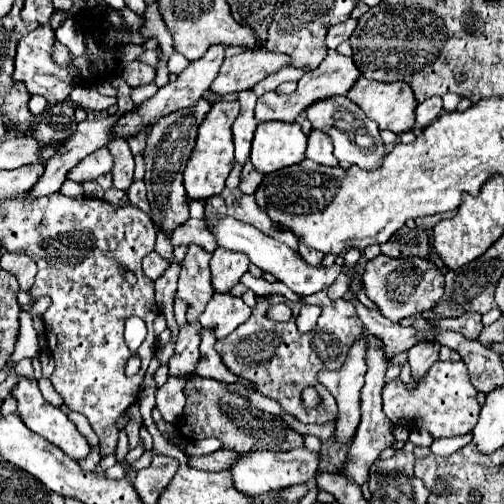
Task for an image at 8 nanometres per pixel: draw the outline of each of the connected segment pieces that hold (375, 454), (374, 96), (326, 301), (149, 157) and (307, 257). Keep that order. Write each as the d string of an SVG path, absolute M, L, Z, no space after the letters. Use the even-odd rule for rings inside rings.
M367 336L367 340L369 340L369 348L367 348L369 370L365 376L365 386L361 390L361 424L357 428L357 434L355 434L353 444L351 444L349 458L345 462L345 470L343 470L343 474L357 484L363 484L367 480L367 472L369 472L371 462L375 462L379 458L379 454L395 442L393 424L381 410L381 388L383 388L383 376L387 370L387 358L383 358L383 350L379 350L379 344L375 342L375 338Z
M359 76L357 82L351 86L351 90L347 92L347 98L351 102L355 102L367 118L375 120L379 124L379 130L391 130L395 134L403 134L403 132L413 130L413 126L415 126L415 106L417 106L417 102L415 102L413 90L405 82L383 84L383 82Z
M319 292L315 296L321 296L323 312L317 320L317 328L311 332L303 334L297 330L295 320L299 316L299 308L303 302L289 302L283 296L257 296L257 304L255 304L257 310L253 310L251 318L243 326L239 326L239 330L231 332L223 340L217 340L215 344L215 350L221 354L225 366L231 372L251 380L263 396L277 400L285 412L293 414L299 422L305 422L305 424L311 424L311 422L325 424L335 420L335 398L331 396L327 388L323 388L317 382L317 372L321 368L337 370L343 364L343 358L347 356L351 342L359 338L359 328L363 328L357 312L353 310L355 306L351 302L343 298L331 300L327 292ZM277 302L285 302L287 306L293 308L293 316L289 322L279 324L265 316L269 306ZM309 386L313 386L321 398L319 406L315 408L303 408L303 402L301 402L301 392Z
M201 98L195 102L195 106L187 110L177 110L173 114L167 114L151 126L149 136L147 136L147 148L145 148L145 186L147 186L147 198L151 204L151 218L153 224L171 238L173 230L189 220L189 208L187 208L187 198L183 190L183 166L187 164L189 154L193 152L195 138L197 138L197 128L205 120L207 112L211 110L211 102Z
M299 242L299 254L303 256L303 260L305 260L305 262L311 262L313 266L319 266L319 264L321 264L321 260L323 260L323 254L321 254L321 252L307 248L303 242Z

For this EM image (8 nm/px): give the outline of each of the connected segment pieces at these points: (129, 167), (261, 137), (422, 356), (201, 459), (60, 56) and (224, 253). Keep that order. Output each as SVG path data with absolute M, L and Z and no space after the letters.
M117 138L107 148L115 156L115 168L111 170L113 186L117 190L125 190L127 192L129 186L133 184L133 154L131 154L131 150L127 146L127 140Z
M263 122L255 130L251 162L263 172L275 172L305 160L307 136L297 122Z
M419 342L409 350L409 366L411 366L411 376L413 380L421 380L427 370L435 364L439 356L439 344L431 344L431 342Z
M219 450L219 452L207 454L207 456L191 456L189 466L199 468L199 470L217 472L217 470L229 470L231 466L235 466L239 462L239 458L241 458L241 454L235 450Z
M58 40L55 41L54 47L53 47L53 60L57 64L61 64L63 66L66 66L69 63L69 50L67 47L63 46Z
M219 246L211 258L211 282L215 292L229 292L247 272L247 266L249 258L245 254L237 254Z

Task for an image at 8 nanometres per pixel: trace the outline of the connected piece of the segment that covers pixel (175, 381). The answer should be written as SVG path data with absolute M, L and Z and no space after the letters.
M169 378L159 390L157 390L157 408L163 416L165 422L175 424L181 414L183 414L183 406L185 406L185 398L183 398L183 386L185 386L187 378Z

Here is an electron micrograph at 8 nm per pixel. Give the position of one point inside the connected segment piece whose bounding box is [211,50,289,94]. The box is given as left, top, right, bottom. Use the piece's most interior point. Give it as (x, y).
(243, 71)

